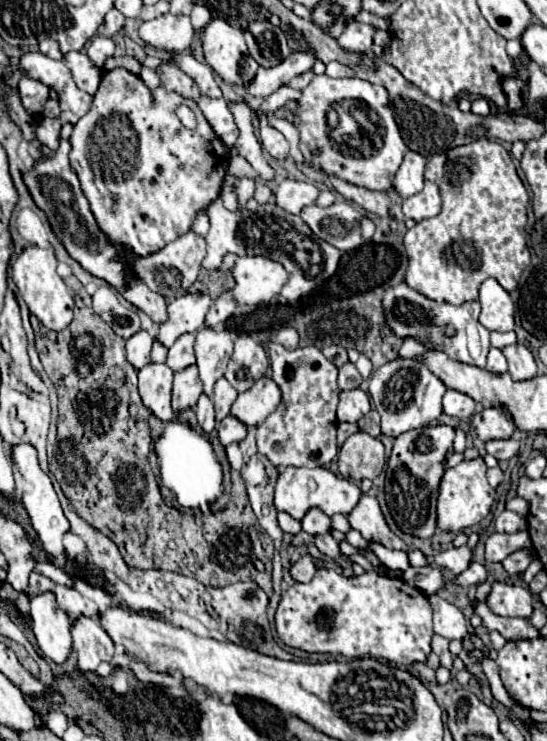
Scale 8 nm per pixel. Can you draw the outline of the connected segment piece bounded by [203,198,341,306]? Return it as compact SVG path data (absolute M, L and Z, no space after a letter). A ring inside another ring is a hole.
M217 198L209 204L207 212L209 212L211 228L209 228L209 234L205 236L207 256L203 260L203 268L215 270L227 252L233 252L237 256L243 256L243 250L249 256L267 254L275 262L281 262L289 272L289 282L283 286L281 296L285 296L291 306L297 306L303 298L319 290L321 284L327 278L331 278L339 266L341 252L335 246L327 244L325 240L317 238L299 216L283 212L277 204L263 204L263 206L257 206L255 212L243 210L241 214L235 214L225 210L221 204L221 198Z

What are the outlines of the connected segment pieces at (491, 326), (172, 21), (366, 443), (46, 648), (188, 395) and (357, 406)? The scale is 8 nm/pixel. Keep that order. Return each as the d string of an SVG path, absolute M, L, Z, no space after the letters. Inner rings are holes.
M487 278L481 284L479 304L481 304L479 322L487 330L497 330L497 332L514 330L516 304L509 296L509 292L503 290L495 278Z
M171 12L143 22L139 28L139 36L145 40L145 44L167 52L187 52L193 34L195 30L191 26L189 16Z
M357 432L345 440L339 448L339 472L349 480L373 480L383 472L385 448L381 440Z
M51 592L39 594L31 600L31 620L41 654L55 664L63 664L73 648L71 624L69 616L57 606Z
M189 366L175 374L175 380L173 380L173 410L175 410L175 414L179 414L181 410L187 410L187 408L193 408L201 394L203 394L203 386L197 376L197 366Z
M361 388L341 392L341 400L337 408L337 422L357 422L369 410L371 410L371 400L367 392L363 392Z

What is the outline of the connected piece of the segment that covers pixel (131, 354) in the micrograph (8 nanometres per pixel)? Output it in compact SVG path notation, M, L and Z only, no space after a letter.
M139 330L127 340L127 346L125 346L127 360L135 370L141 370L151 362L151 344L153 344L153 336L145 330Z

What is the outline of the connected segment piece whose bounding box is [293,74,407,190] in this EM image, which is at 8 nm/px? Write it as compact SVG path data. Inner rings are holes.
M321 74L321 76L315 76L311 80L311 84L303 90L303 96L299 98L297 102L297 110L293 112L295 114L295 120L293 124L299 128L301 132L301 142L299 142L299 148L305 156L305 160L315 168L315 170L321 170L325 174L337 174L339 178L351 182L351 184L357 184L357 186L363 186L363 188L369 188L369 190L389 190L393 188L393 176L405 156L405 150L407 146L403 144L403 138L401 138L401 132L399 132L399 126L391 114L391 108L389 108L389 96L387 96L387 90L381 88L381 86L375 86L367 80L361 80L361 78L343 78L343 80L335 80L335 78L329 78L327 74ZM345 98L353 98L353 100L363 100L367 102L367 106L371 110L375 110L379 114L379 120L381 120L381 136L375 136L375 140L371 138L371 148L367 150L353 150L349 146L345 146L345 150L341 146L335 146L331 142L331 136L329 136L329 124L327 124L327 112L329 108L335 104L335 102L341 102Z

